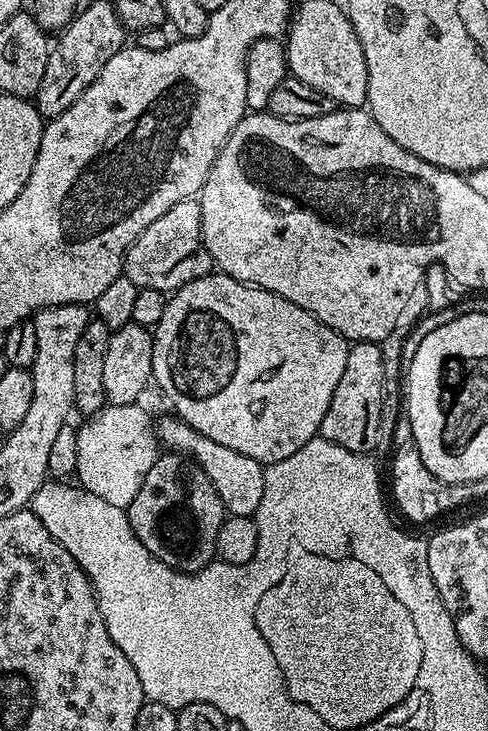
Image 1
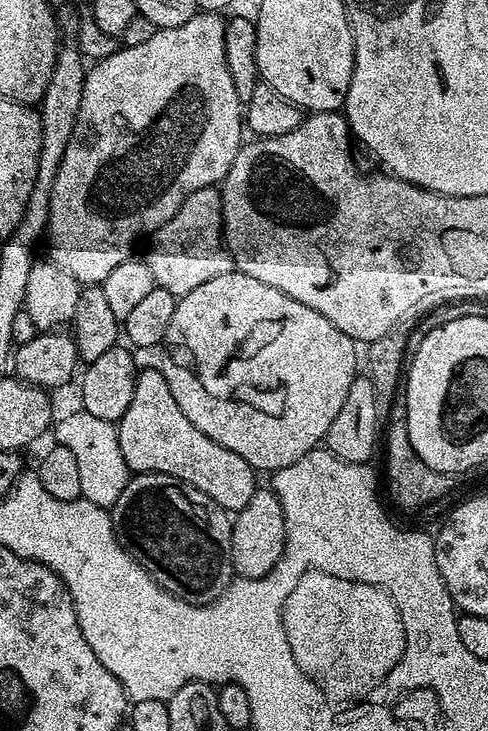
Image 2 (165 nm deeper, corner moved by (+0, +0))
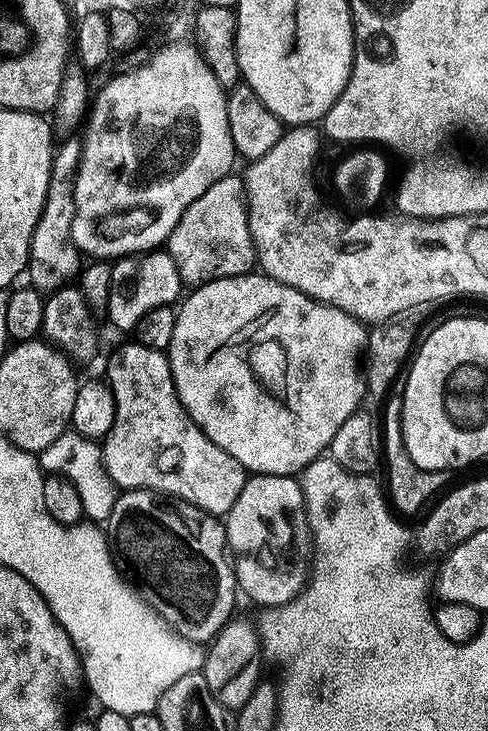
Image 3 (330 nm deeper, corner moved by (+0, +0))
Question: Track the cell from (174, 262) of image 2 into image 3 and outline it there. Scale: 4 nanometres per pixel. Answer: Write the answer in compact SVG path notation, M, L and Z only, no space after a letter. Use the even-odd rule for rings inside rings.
M243 175L218 178L206 194L194 198L194 202L186 206L182 218L178 218L178 226L168 235L166 251L188 286L249 275L257 267L258 259L248 225L248 195Z

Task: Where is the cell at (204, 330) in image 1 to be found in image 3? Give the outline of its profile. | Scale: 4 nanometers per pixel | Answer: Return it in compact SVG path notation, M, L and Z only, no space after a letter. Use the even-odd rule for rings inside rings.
M263 274L211 280L193 287L189 292L192 293L188 297L183 297L184 305L180 304L176 308L174 338L170 338L170 346L166 349L176 393L186 414L194 418L194 422L204 431L206 438L214 442L214 446L222 446L222 450L226 450L226 454L230 454L230 458L234 458L249 473L262 476L296 476L303 472L305 466L321 459L329 451L334 434L338 434L342 422L361 411L365 391L360 361L368 343L369 329L350 314L324 304L321 300L312 300L296 288L271 280Z

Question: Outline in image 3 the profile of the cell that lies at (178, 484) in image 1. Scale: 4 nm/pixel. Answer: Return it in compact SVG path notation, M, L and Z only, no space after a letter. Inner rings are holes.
M129 488L121 491L117 495L114 502L114 510L110 510L110 518L106 522L106 535L108 537L108 546L112 550L112 563L120 575L132 585L140 594L140 599L172 629L183 640L188 640L192 644L201 646L207 645L214 637L220 633L222 626L233 619L234 612L232 607L236 604L236 596L238 597L238 585L236 583L236 574L232 567L230 553L226 547L224 539L224 525L215 516L211 516L209 512L203 512L198 506L193 504L185 504L181 501L162 496L150 490L138 490L137 488Z

